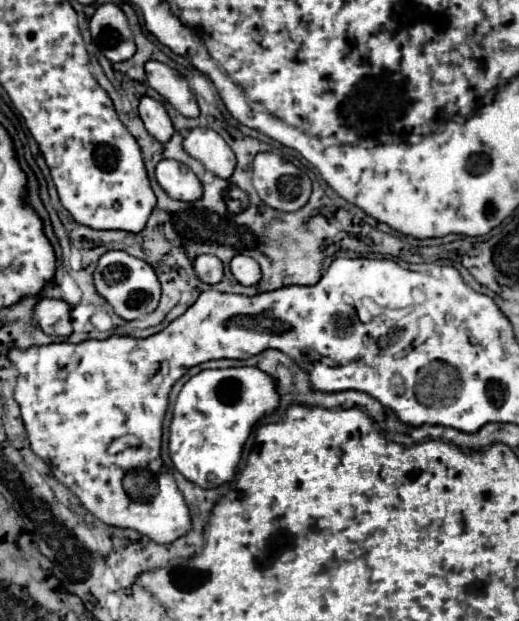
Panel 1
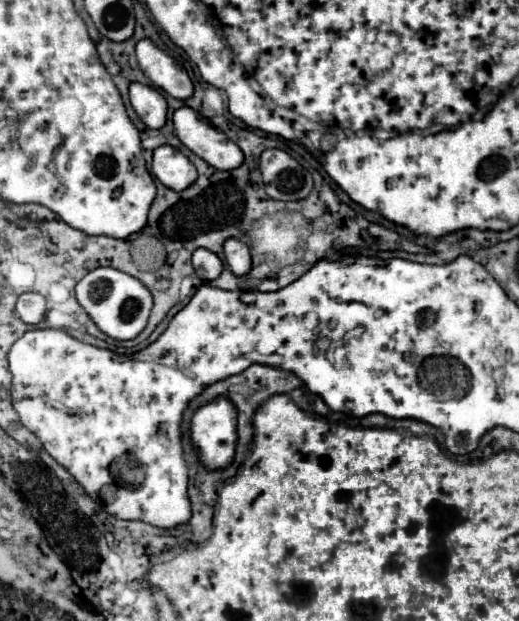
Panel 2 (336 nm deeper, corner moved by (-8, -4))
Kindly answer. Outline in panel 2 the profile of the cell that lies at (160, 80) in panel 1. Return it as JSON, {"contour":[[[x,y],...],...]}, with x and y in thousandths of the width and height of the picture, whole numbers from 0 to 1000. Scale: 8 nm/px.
{"contour":[[[291,63],[264,66],[260,89],[276,118],[295,130],[299,140],[310,140],[341,159],[360,159],[372,153],[372,137],[360,114],[341,105],[333,92],[310,82]]]}

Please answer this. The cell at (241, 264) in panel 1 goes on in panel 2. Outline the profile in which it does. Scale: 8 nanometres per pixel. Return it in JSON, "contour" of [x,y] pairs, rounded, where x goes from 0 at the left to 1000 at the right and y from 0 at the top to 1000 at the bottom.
{"contour":[[[445,382],[441,388],[434,388],[430,401],[434,401],[434,417],[453,443],[472,443],[484,433],[484,407],[464,385]]]}

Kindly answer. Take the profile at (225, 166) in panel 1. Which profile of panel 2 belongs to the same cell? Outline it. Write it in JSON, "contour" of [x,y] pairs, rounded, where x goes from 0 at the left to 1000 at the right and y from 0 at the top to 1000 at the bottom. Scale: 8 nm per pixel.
{"contour":[[[353,169],[333,182],[337,217],[376,250],[395,256],[414,272],[453,272],[468,262],[468,246],[426,208],[403,201],[376,176]]]}

